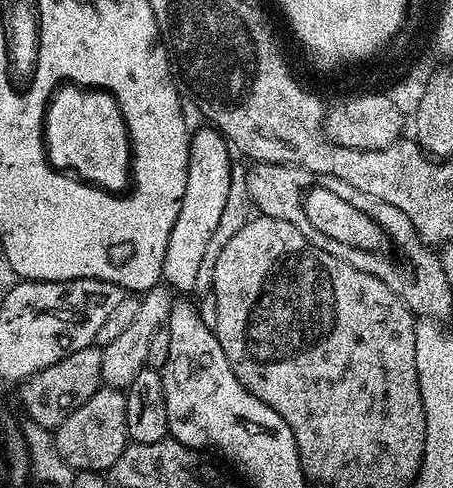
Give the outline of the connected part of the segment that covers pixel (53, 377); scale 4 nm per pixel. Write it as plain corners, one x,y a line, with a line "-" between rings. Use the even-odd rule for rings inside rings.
94,345
84,347
71,357
63,357
63,361
55,361
55,365
47,365
47,369
36,371
30,379
20,384
21,403
25,411
41,427
56,429
79,405
89,400
101,382
102,348

